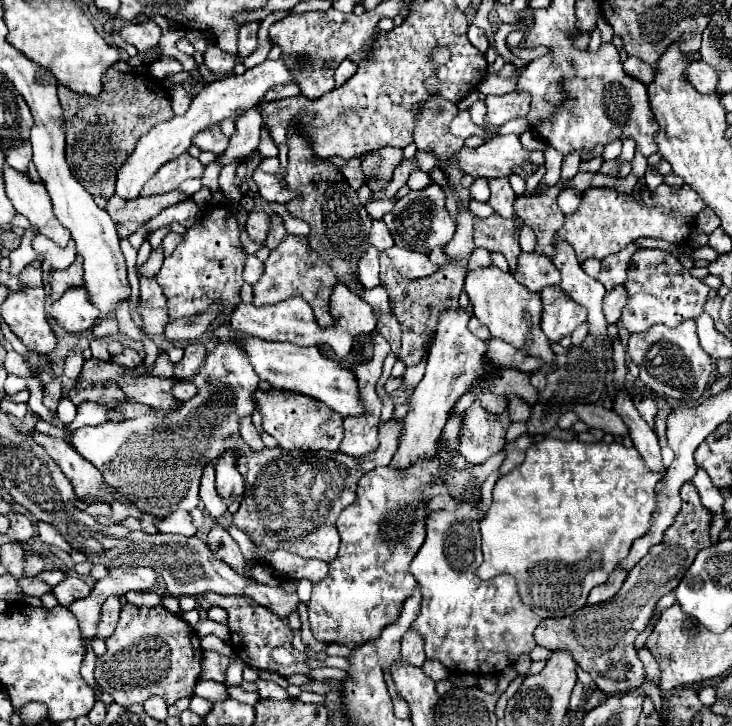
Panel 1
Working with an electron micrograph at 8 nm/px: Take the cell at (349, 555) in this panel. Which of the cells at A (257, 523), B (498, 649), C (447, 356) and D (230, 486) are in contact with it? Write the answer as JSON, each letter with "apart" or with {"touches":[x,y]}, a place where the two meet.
{"A":{"touches":[349,505]},"B":{"touches":[417,551]},"C":{"touches":[411,463]},"D":"apart"}

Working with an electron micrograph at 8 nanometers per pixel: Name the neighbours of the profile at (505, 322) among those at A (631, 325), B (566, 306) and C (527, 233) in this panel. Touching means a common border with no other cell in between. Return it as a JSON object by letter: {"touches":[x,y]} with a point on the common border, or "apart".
{"A":"apart","B":{"touches":[540,319]},"C":"apart"}

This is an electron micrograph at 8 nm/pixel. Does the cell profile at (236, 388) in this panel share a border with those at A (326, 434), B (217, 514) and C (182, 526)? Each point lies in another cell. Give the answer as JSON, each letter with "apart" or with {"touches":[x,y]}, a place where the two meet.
{"A":{"touches":[253,398]},"B":{"touches":[200,479]},"C":{"touches":[174,511]}}

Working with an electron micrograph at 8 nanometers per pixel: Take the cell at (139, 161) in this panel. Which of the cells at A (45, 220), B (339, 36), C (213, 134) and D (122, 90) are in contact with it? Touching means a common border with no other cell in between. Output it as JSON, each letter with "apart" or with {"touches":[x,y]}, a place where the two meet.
{"A":"apart","B":{"touches":[294,69]},"C":{"touches":[203,130]},"D":{"touches":[134,149]}}

